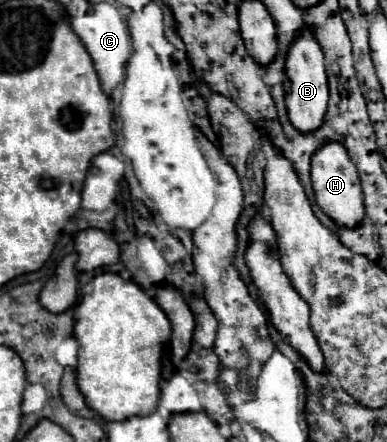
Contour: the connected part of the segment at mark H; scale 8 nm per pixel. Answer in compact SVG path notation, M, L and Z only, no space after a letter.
M326 142L316 150L310 162L310 176L312 176L312 188L318 206L322 212L326 212L336 224L354 228L364 218L364 204L362 204L362 188L360 178L354 162L350 160L350 154L346 152L344 144L340 142Z

